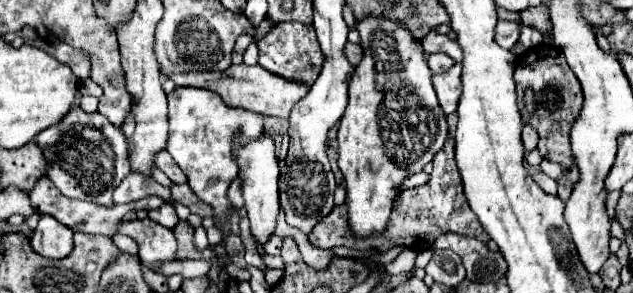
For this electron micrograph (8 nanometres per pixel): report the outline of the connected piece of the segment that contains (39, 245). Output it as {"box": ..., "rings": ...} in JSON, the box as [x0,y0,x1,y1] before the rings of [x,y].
{"box":[30,214,72,258],"rings":[[[42,214],[30,242],[34,252],[38,252],[40,256],[66,258],[66,254],[70,254],[72,250],[72,230],[60,224],[56,218]]]}

